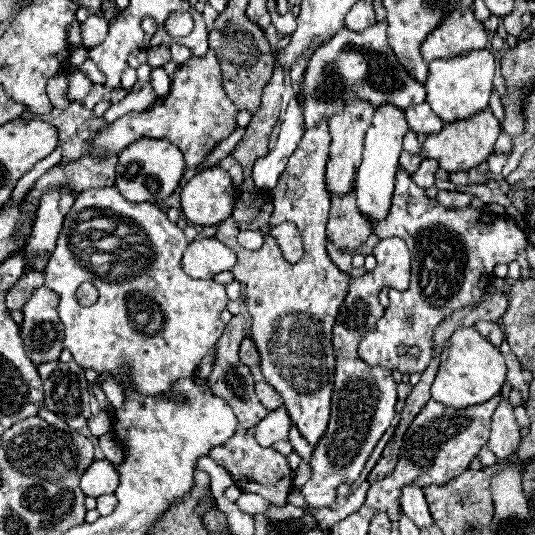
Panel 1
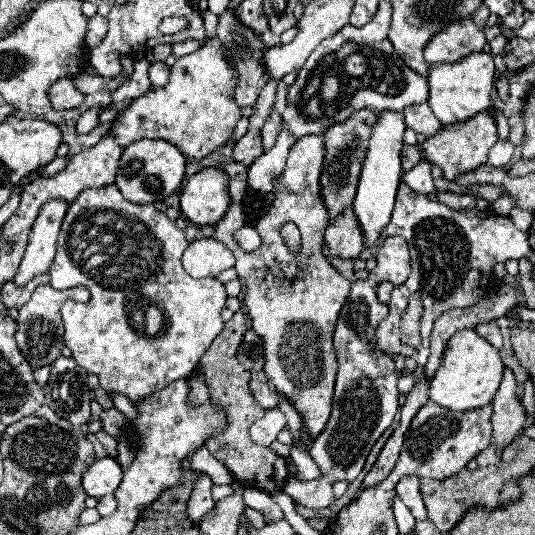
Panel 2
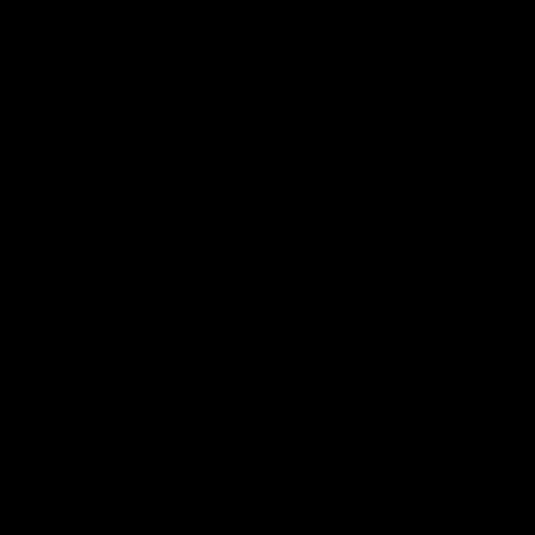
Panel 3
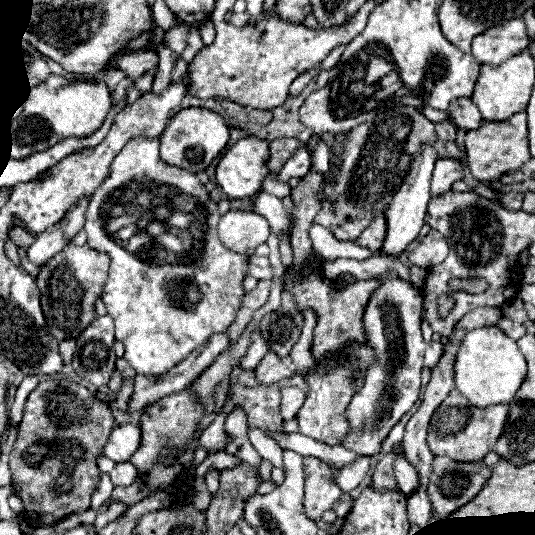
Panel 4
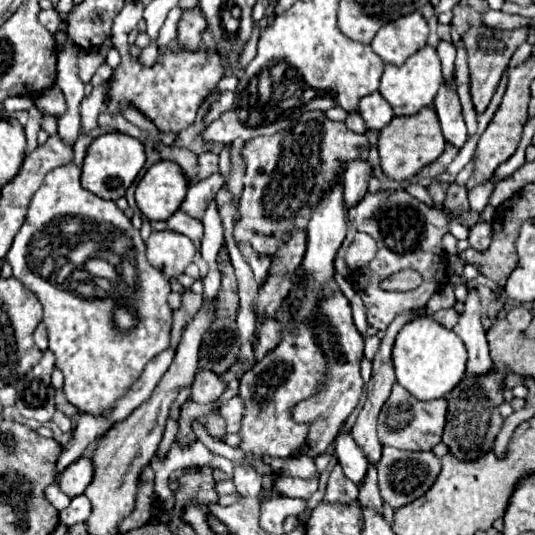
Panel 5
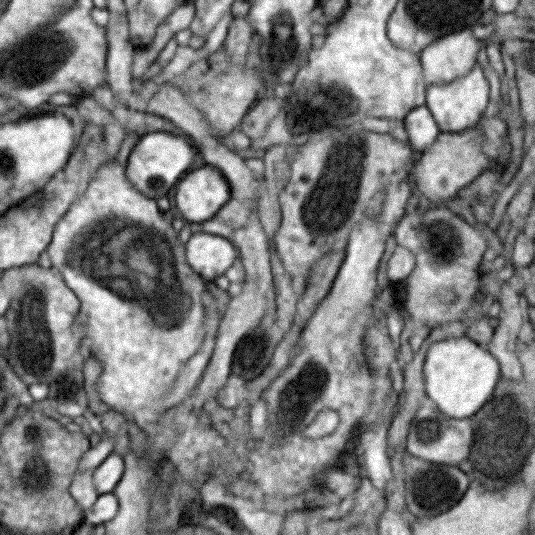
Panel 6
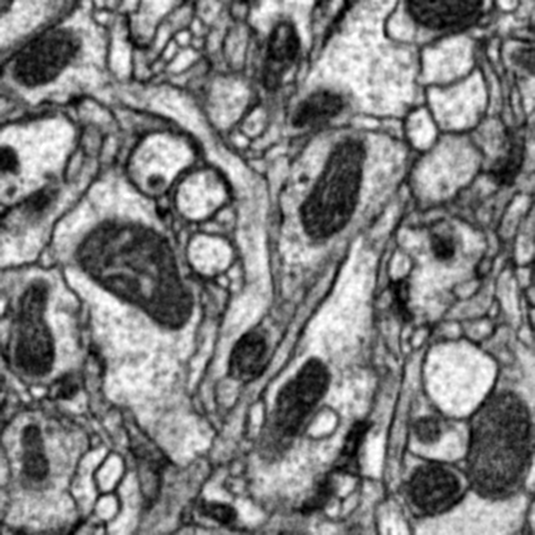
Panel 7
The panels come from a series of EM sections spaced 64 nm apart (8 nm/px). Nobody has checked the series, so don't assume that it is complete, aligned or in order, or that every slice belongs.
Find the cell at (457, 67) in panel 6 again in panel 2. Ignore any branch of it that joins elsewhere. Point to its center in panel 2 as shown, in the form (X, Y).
(461, 38)

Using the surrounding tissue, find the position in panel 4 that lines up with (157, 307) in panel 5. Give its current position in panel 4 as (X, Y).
(225, 284)

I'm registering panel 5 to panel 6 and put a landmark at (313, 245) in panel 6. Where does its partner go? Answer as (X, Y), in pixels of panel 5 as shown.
(273, 236)

